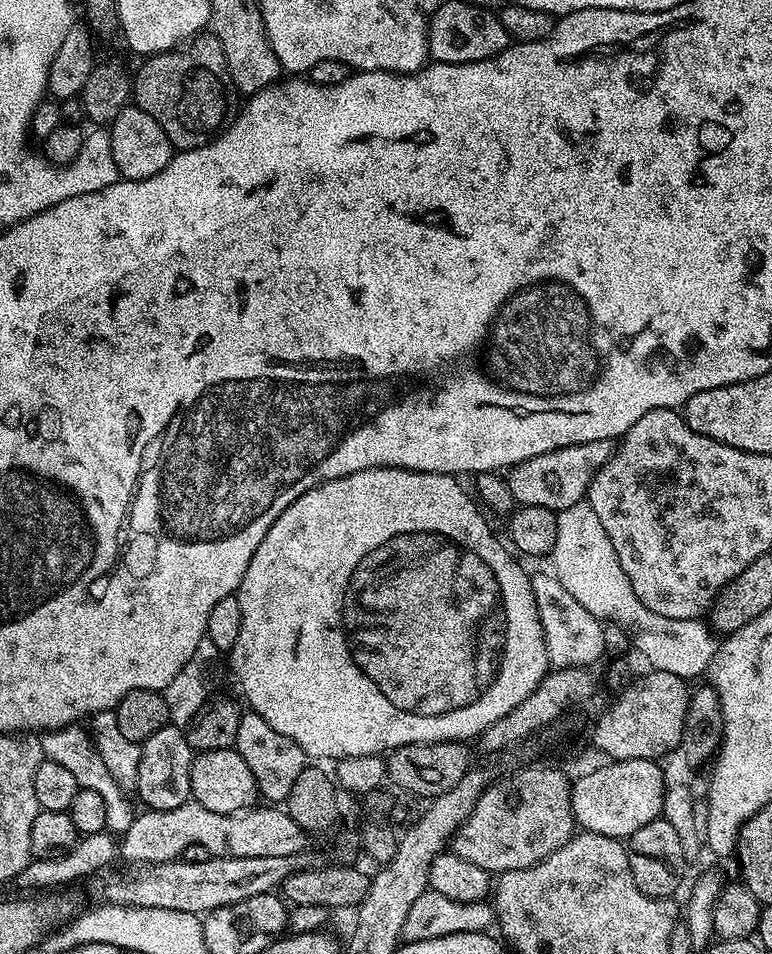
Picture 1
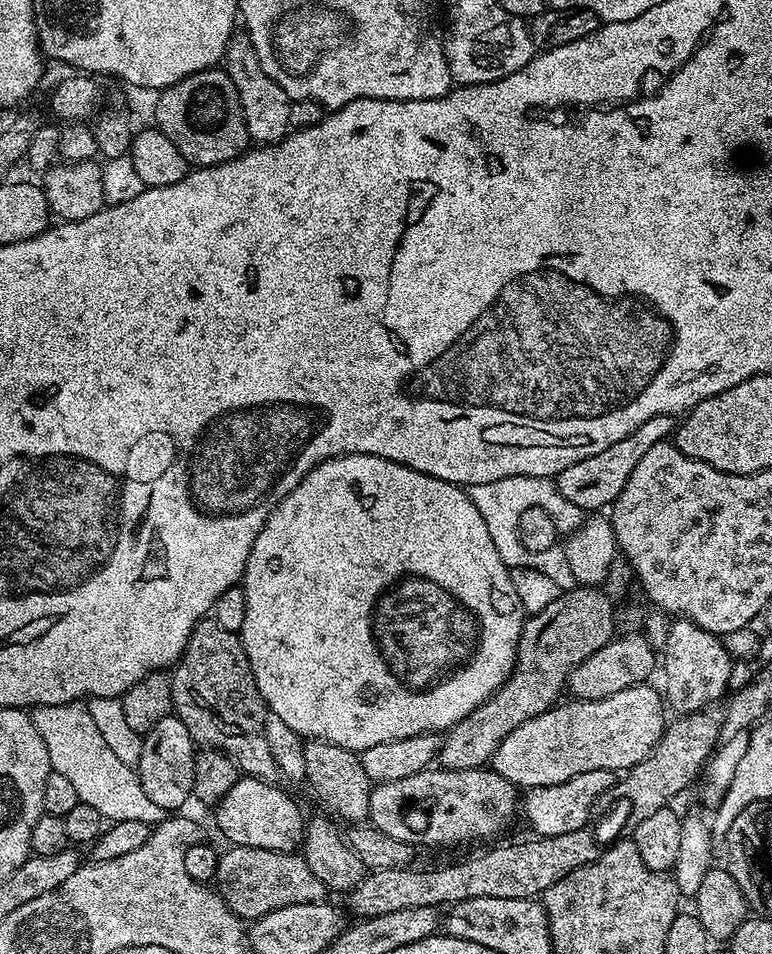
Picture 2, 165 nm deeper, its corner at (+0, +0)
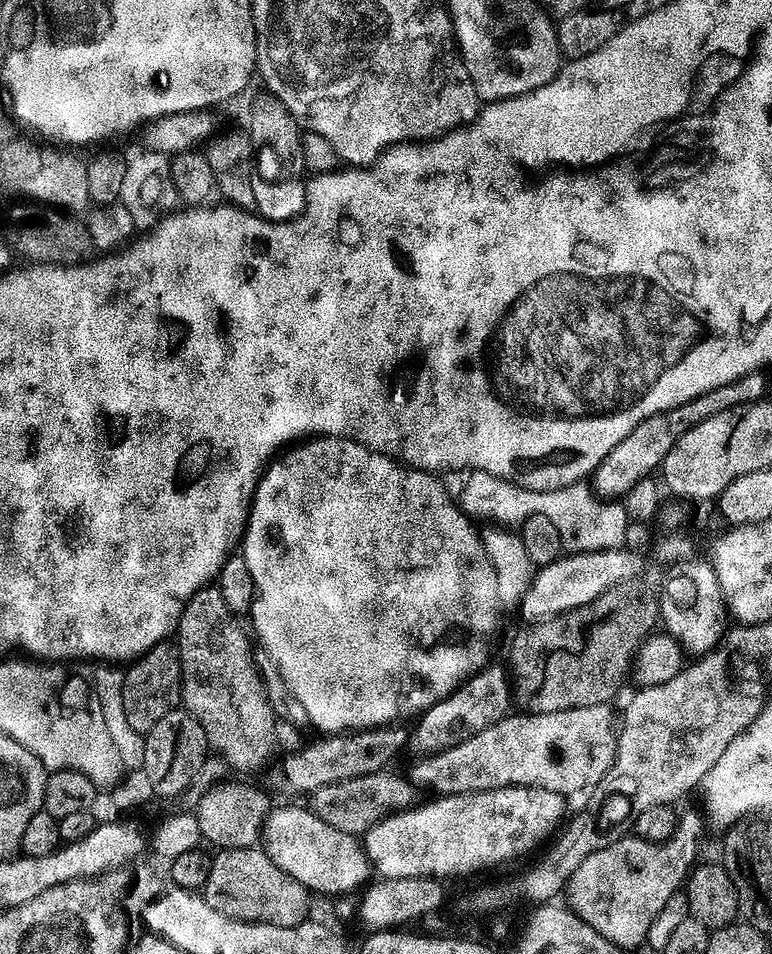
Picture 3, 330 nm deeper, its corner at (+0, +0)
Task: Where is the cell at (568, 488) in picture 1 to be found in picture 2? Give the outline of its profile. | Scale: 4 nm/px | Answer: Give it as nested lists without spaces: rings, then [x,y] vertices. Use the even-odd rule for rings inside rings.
[[[655,416],[650,422],[642,422],[638,430],[626,434],[622,442],[614,442],[614,446],[606,446],[606,450],[598,450],[590,458],[582,458],[582,462],[574,462],[574,466],[566,466],[554,483],[562,498],[566,502],[574,502],[574,506],[585,510],[607,509],[622,494],[630,474],[634,472],[634,466],[642,459],[642,454],[650,450],[650,446],[658,446],[665,443],[673,435],[674,420],[671,416]],[[592,508],[592,509],[591,509]]]

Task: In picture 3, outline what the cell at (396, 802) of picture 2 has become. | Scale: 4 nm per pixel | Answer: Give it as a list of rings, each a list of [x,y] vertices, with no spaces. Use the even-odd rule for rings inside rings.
[[[393,770],[362,774],[358,778],[346,778],[338,782],[330,782],[317,792],[311,793],[310,807],[312,813],[322,822],[334,826],[334,830],[342,830],[357,838],[363,837],[380,820],[386,819],[394,812],[402,812],[417,803],[417,785],[407,775],[399,776]]]

